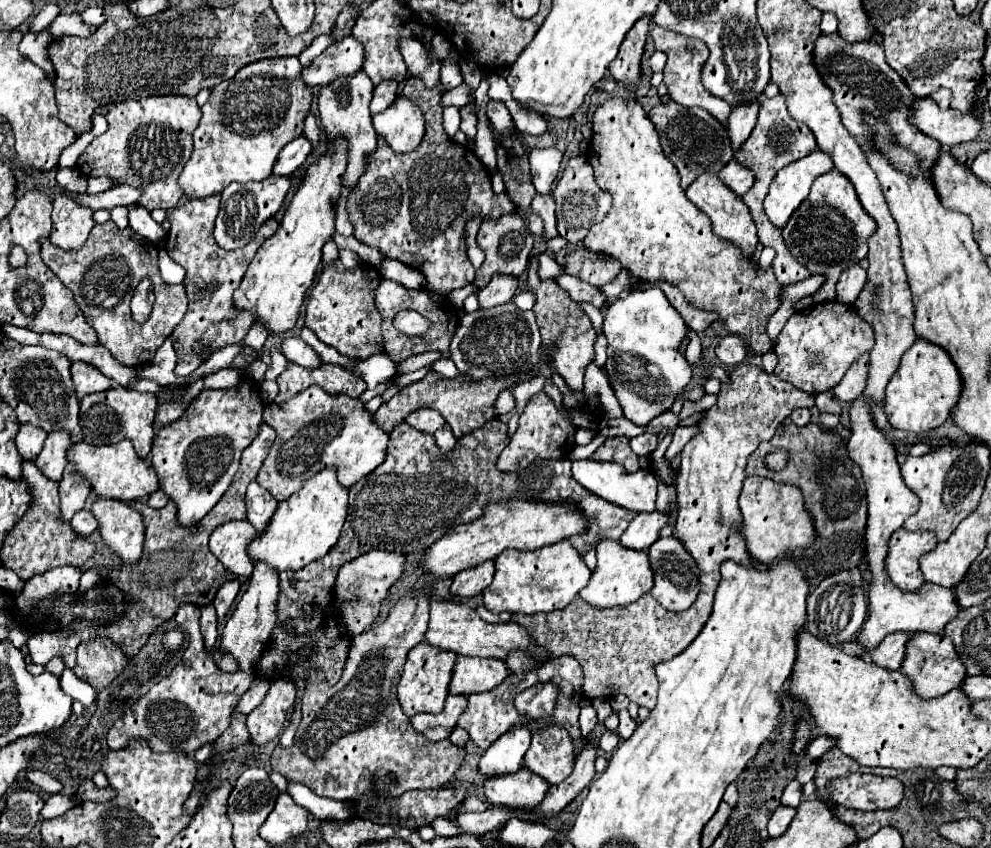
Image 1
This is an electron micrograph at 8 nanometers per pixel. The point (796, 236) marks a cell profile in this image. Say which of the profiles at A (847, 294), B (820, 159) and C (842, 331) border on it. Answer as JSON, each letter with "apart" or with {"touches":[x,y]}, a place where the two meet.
{"A":{"touches":[838,277]},"B":{"touches":[807,194]},"C":{"touches":[823,302]}}

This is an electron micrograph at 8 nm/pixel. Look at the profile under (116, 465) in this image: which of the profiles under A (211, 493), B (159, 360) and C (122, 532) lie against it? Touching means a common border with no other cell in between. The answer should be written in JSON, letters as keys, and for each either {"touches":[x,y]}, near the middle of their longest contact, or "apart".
{"A":{"touches":[156,475]},"B":"apart","C":{"touches":[113,498]}}

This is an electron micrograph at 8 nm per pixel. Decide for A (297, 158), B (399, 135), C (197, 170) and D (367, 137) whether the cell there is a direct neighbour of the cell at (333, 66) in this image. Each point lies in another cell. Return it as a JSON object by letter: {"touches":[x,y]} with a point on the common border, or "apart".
{"A":"apart","B":"apart","C":{"touches":[301,80]},"D":{"touches":[342,76]}}

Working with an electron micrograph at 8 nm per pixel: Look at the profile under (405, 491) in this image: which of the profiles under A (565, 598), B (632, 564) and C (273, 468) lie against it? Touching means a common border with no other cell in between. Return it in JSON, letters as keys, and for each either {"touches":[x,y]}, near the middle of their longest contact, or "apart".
{"A":{"touches":[579,554]},"B":{"touches":[596,545]},"C":{"touches":[376,467]}}

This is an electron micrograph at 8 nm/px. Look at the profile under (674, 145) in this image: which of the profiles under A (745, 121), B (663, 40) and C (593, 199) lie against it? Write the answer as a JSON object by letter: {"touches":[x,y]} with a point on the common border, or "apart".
{"A":{"touches":[729,138]},"B":{"touches":[702,108]},"C":"apart"}

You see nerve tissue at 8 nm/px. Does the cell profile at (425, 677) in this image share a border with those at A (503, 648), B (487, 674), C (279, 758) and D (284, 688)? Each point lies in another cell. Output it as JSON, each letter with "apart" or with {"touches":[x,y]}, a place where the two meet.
{"A":{"touches":[439,648]},"B":{"touches":[451,674]},"C":{"touches":[400,677]},"D":"apart"}

